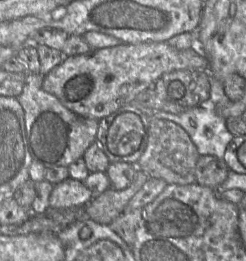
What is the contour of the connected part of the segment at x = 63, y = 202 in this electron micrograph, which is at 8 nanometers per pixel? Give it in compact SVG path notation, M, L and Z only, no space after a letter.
M68 177L55 184L49 198L51 208L85 207L93 199L84 182Z

